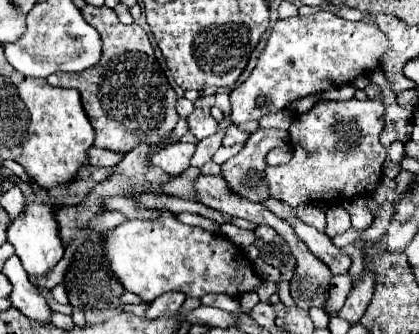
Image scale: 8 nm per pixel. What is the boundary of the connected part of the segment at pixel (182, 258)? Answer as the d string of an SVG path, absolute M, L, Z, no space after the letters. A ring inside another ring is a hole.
M162 210L156 218L132 218L102 234L102 258L124 290L152 302L164 292L178 290L186 296L202 298L210 292L240 296L260 284L248 258L226 238L200 226L188 226Z

